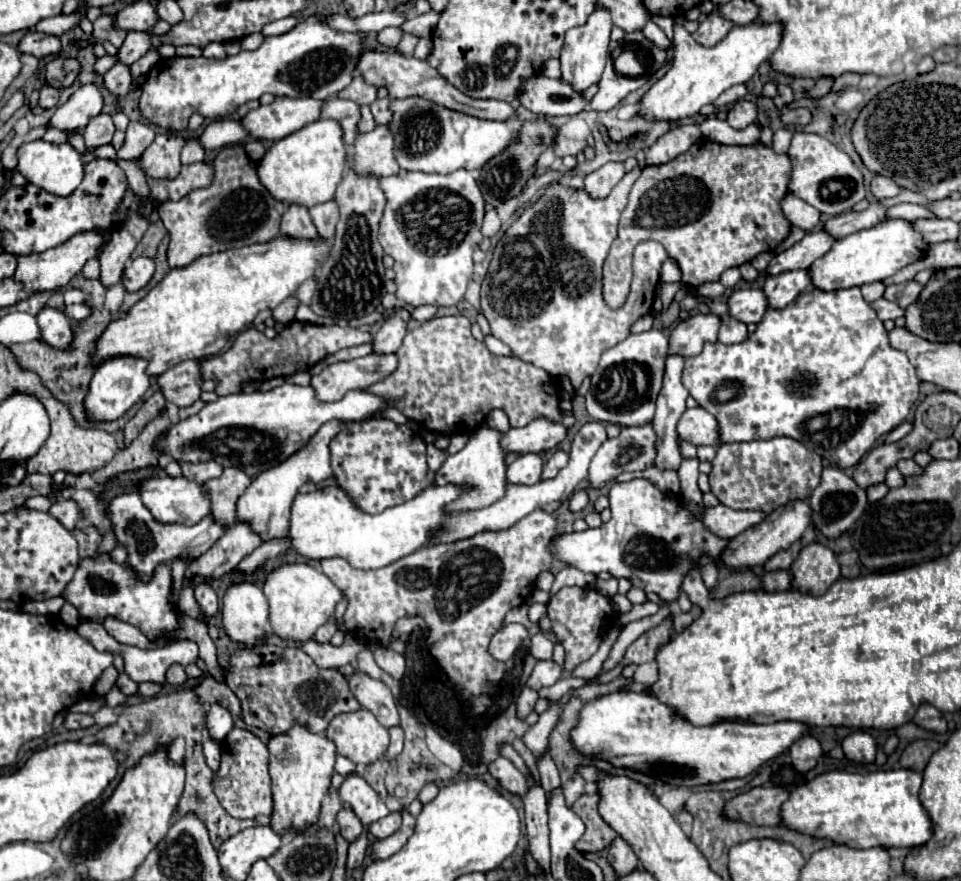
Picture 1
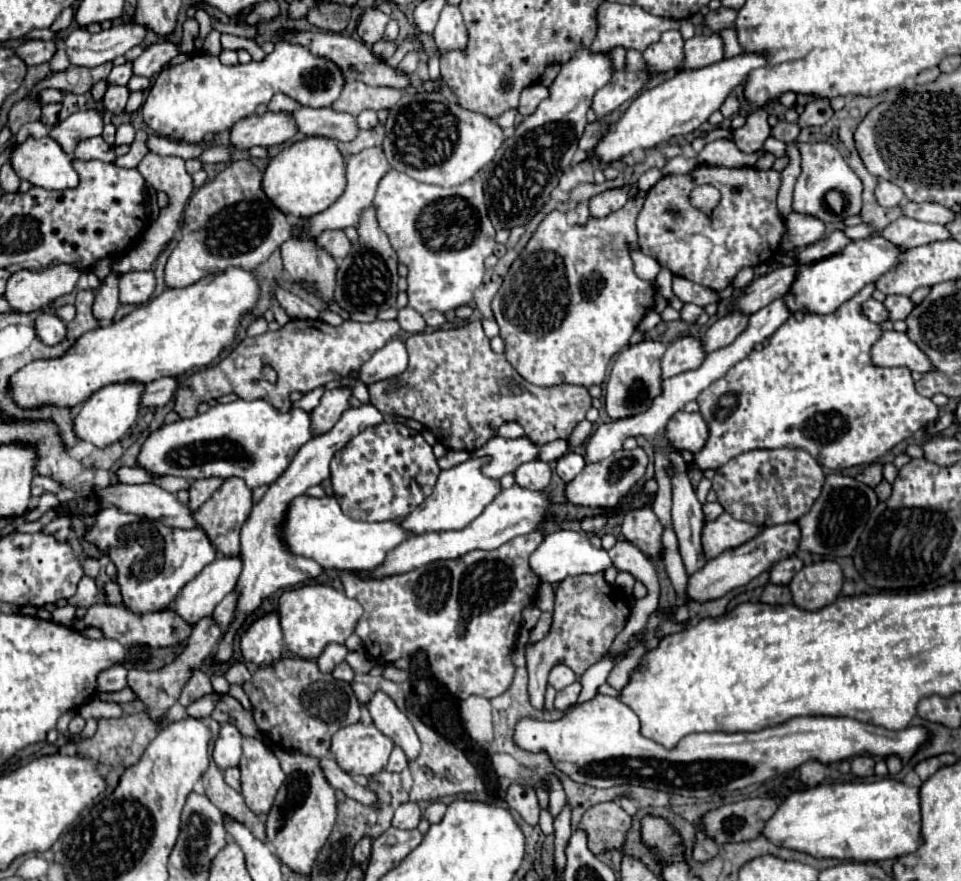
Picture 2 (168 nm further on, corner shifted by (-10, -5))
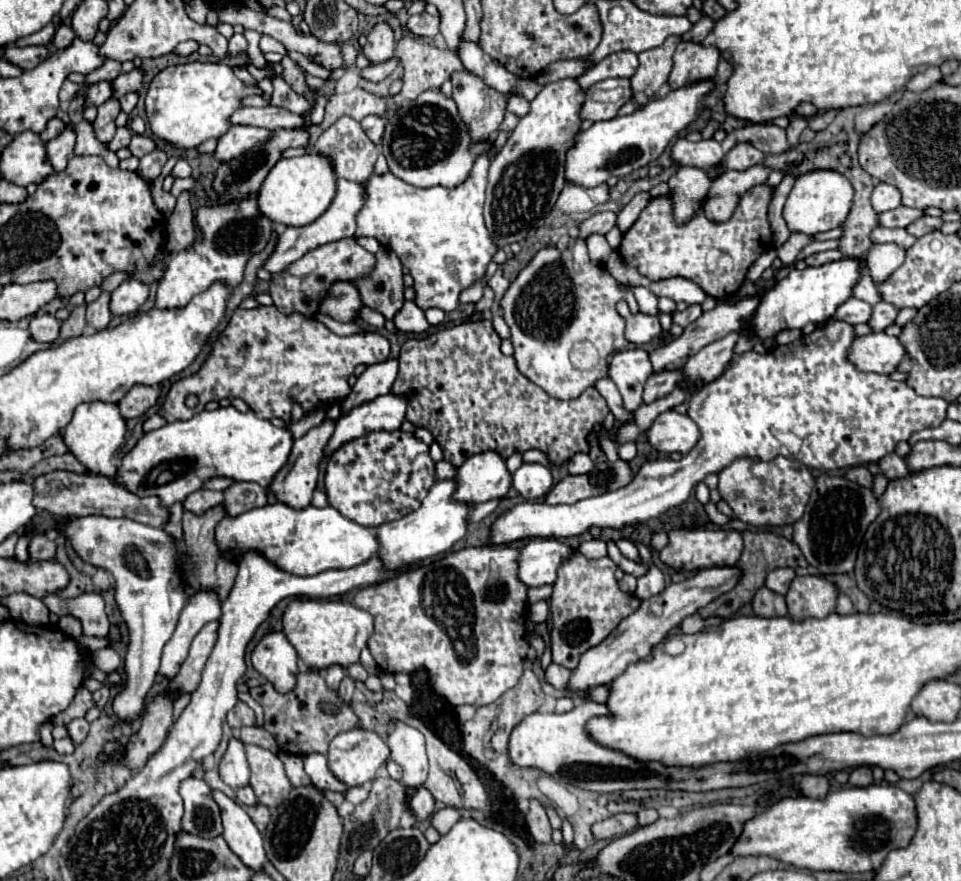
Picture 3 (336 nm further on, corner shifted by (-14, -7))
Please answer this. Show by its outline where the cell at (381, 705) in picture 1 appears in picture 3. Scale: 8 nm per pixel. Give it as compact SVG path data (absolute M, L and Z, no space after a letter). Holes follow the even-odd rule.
M392 721L386 743L392 751L392 761L396 761L404 769L402 783L418 789L428 775L424 735L402 721Z

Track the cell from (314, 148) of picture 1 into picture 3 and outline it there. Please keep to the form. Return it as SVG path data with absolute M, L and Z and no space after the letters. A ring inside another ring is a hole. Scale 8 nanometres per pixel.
M306 153L294 159L280 159L258 191L258 207L274 223L302 227L318 219L336 195L336 175L332 159L320 153Z

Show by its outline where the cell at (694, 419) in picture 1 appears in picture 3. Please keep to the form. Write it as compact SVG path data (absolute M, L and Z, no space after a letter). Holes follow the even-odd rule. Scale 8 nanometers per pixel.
M666 411L658 415L654 425L648 429L648 441L654 449L662 453L688 453L700 439L698 425L676 411Z

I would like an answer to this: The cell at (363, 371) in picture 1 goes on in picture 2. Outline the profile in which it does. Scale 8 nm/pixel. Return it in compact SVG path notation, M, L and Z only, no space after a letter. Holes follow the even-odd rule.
M348 387L326 389L320 405L312 411L312 427L314 427L312 437L318 437L318 435L330 431L336 425L342 411L346 411L350 407L350 403L348 403L350 395L352 395L352 391Z

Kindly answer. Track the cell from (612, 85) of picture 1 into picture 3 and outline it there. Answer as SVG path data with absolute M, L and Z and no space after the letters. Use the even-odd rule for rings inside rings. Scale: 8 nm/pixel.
M604 79L586 91L582 119L606 121L618 115L618 109L632 97L628 79Z

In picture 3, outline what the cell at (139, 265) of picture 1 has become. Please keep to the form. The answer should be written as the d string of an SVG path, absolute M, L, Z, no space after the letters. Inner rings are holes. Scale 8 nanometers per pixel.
M138 279L124 281L114 293L110 301L110 311L112 315L124 315L124 313L136 313L140 305L148 299L150 295L150 285L142 283Z

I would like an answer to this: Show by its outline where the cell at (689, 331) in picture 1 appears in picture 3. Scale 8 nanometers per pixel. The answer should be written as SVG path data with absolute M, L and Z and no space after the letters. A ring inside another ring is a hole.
M670 369L670 371L662 371L662 373L652 373L650 381L646 383L644 403L650 403L650 401L656 401L658 397L664 397L682 379L684 379L684 371L682 369Z

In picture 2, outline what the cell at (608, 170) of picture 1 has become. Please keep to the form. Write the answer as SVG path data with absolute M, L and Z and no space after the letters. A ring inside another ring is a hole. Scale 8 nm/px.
M622 187L622 189L612 189L612 191L604 191L596 197L590 199L590 217L606 217L614 211L618 211L626 201L628 201L628 191L630 187Z

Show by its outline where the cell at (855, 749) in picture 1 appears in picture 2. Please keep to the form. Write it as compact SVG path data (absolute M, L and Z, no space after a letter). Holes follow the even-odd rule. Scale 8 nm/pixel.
M860 755L852 759L852 773L856 777L872 777L874 775L874 759L868 755Z

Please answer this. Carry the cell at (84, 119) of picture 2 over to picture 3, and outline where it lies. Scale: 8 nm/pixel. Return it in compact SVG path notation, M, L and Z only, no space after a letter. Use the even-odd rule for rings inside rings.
M66 127L58 137L46 143L50 153L50 163L56 171L64 171L68 161L74 157L74 145L76 145L76 131L72 127Z

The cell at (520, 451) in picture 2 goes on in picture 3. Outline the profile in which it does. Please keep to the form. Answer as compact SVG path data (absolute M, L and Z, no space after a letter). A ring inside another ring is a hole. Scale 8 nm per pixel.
M484 451L478 455L472 455L470 459L464 461L464 465L458 469L456 475L458 481L458 497L462 501L474 501L474 503L484 503L494 497L504 497L512 485L512 473L506 467L506 459L496 453L496 451Z

